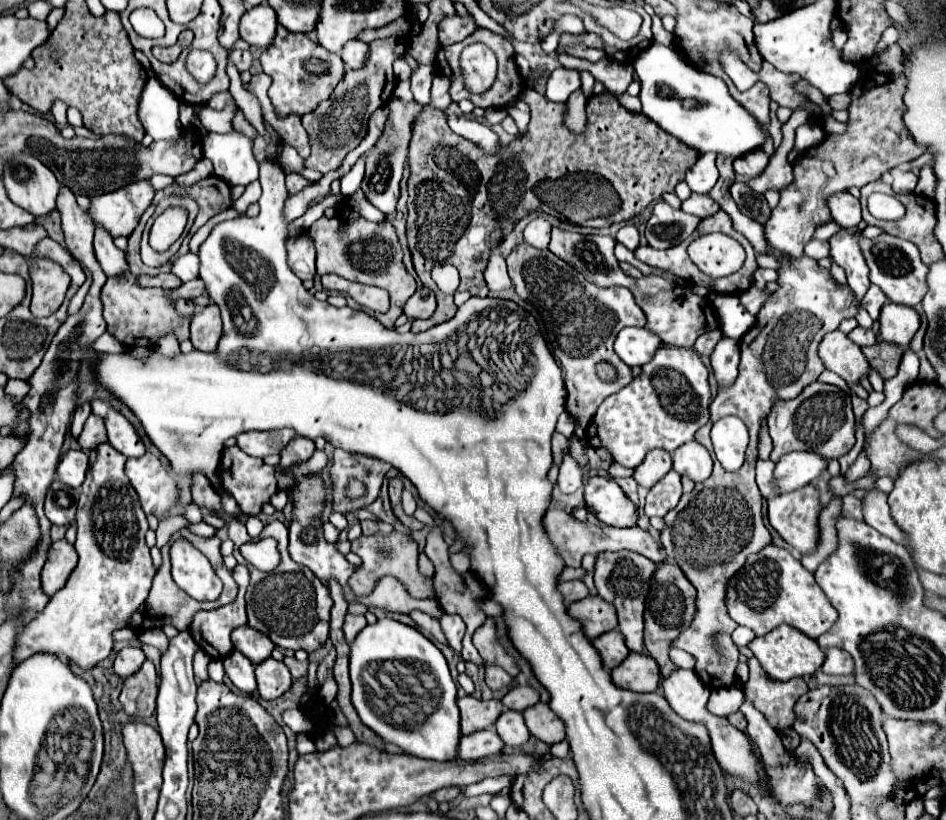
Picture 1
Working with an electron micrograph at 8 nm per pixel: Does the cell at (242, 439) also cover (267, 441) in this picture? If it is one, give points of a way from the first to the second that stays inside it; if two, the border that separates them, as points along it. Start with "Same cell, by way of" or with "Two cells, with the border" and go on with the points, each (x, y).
Same cell, by way of (255, 444)

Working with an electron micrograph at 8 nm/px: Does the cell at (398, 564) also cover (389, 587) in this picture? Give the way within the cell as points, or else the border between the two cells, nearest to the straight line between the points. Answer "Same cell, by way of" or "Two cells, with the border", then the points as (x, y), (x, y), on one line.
Two cells, with the border (362, 599), (371, 594), (376, 588), (377, 582), (380, 582), (381, 578), (384, 577), (396, 578), (405, 586), (407, 592), (413, 598), (436, 599)

